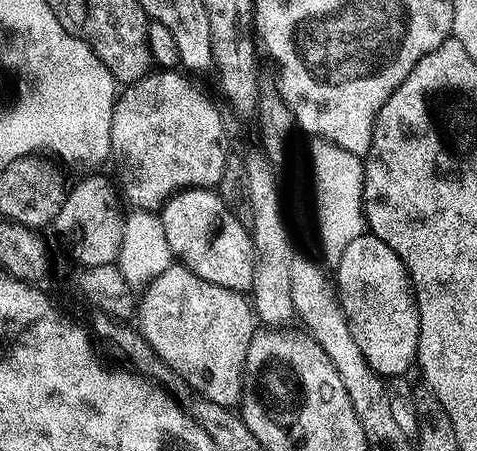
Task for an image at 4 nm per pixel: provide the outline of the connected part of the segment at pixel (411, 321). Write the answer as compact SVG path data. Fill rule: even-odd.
M363 234L344 249L344 254L340 254L340 262L333 269L332 279L338 290L342 313L356 346L360 346L360 354L364 354L364 362L372 366L377 376L405 377L408 373L406 371L413 369L416 364L420 322L414 289L410 286L410 275L396 250L380 242L380 238ZM373 288L379 317L366 309L370 304L370 296L366 292Z

